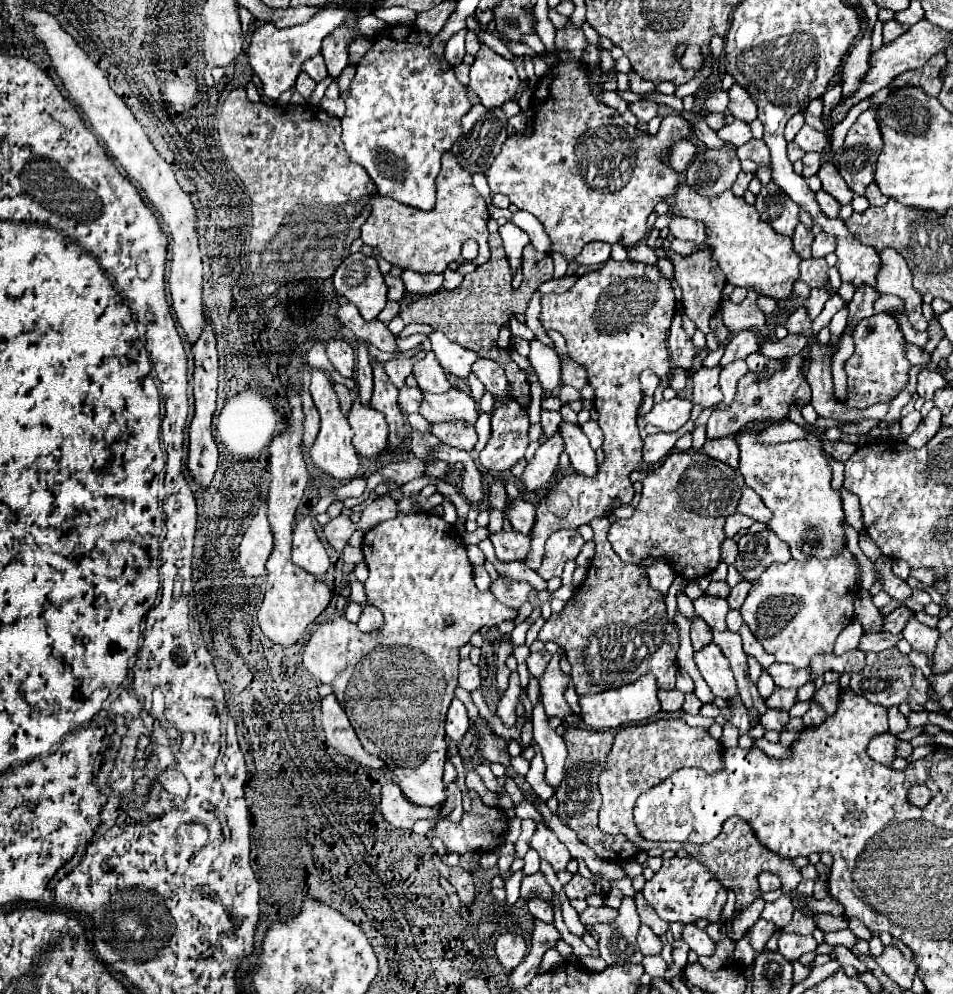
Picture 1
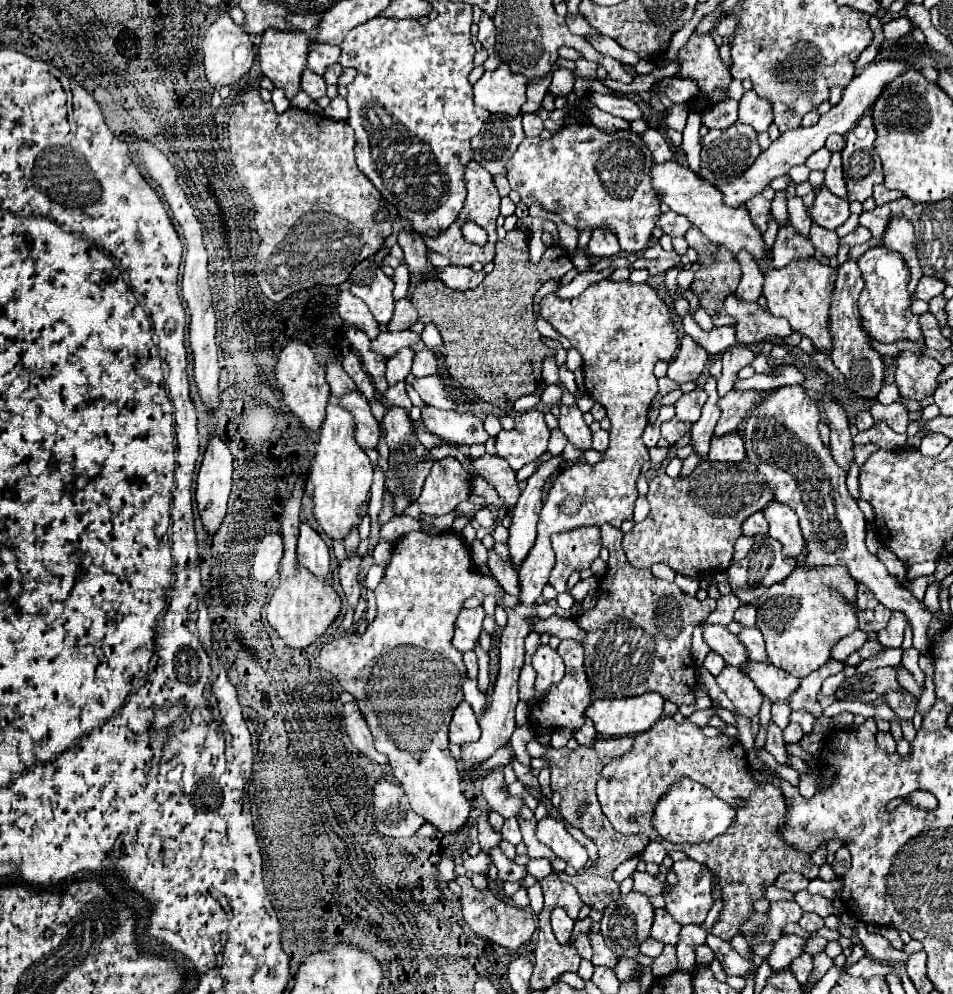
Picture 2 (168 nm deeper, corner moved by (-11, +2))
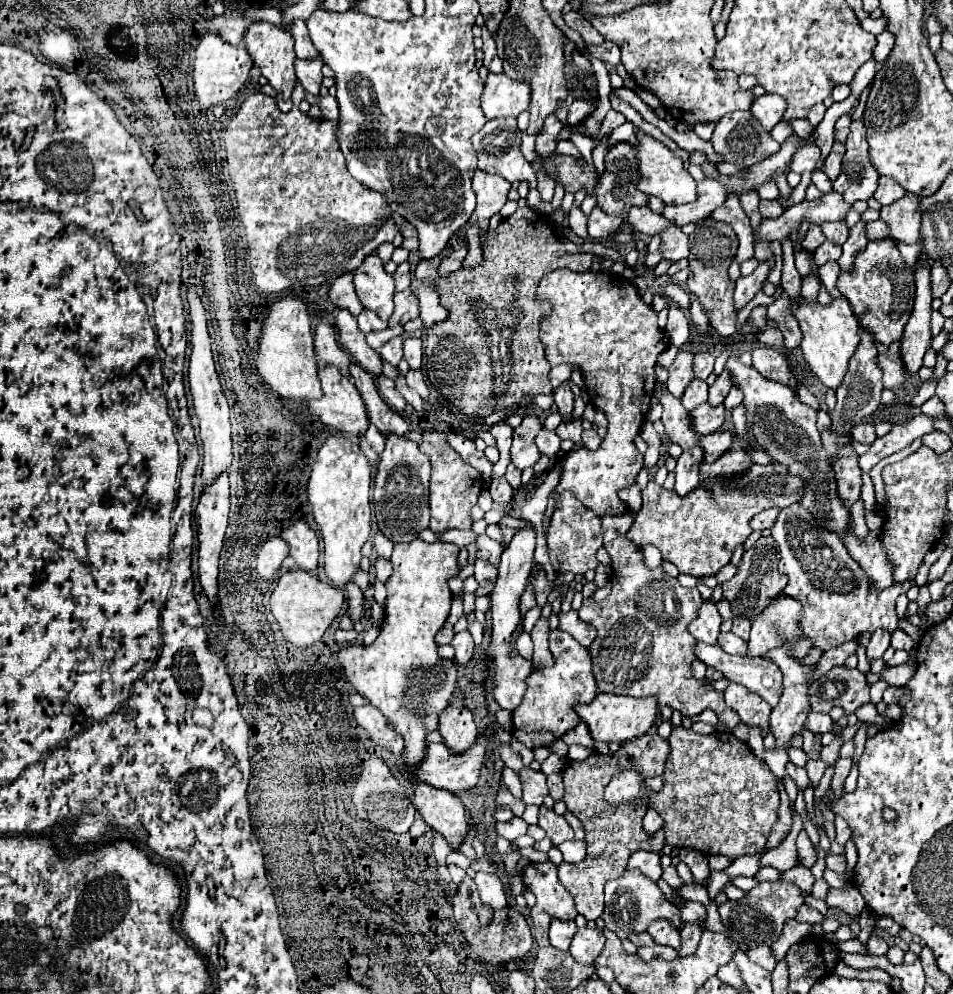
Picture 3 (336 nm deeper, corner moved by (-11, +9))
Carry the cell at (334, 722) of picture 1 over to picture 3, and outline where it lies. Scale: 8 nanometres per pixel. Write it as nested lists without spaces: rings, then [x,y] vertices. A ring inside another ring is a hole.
[[[372,704],[360,706],[354,710],[354,716],[356,716],[358,724],[368,730],[370,738],[378,746],[389,752],[401,754],[404,748],[404,738],[394,730],[394,726],[390,722],[386,722],[384,714],[376,706],[372,706]]]

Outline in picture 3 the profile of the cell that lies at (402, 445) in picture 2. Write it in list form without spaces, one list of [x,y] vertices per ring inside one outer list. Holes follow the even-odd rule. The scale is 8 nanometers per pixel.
[[[388,434],[386,448],[380,454],[372,498],[374,498],[378,530],[394,544],[412,542],[418,538],[420,530],[428,528],[430,522],[428,480],[430,480],[430,462],[426,462],[426,456],[422,456],[418,444],[406,440],[404,436]]]

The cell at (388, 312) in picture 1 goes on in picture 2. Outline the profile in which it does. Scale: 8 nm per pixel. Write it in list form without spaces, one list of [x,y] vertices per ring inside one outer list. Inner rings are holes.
[[[400,299],[396,301],[396,309],[394,309],[394,317],[388,323],[388,331],[404,331],[410,329],[416,323],[416,309],[408,299]]]

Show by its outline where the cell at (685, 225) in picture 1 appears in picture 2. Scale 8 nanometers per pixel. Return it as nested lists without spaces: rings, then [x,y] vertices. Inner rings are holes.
[[[668,211],[668,213],[662,213],[660,215],[658,227],[664,233],[668,233],[670,237],[684,237],[686,231],[692,227],[692,223],[686,217],[682,217],[682,215],[674,213],[674,211]]]

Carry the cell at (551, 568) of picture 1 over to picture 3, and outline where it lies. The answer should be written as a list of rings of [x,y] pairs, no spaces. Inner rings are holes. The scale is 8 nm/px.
[[[562,492],[556,496],[556,504],[552,508],[546,538],[548,538],[550,562],[556,572],[584,574],[586,570],[594,570],[598,566],[596,552],[602,546],[600,518],[592,510],[588,510],[580,500],[576,500],[572,492]]]

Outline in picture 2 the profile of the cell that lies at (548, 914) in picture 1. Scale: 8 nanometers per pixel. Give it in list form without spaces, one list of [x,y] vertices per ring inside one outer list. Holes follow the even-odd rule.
[[[556,907],[556,909],[552,909],[550,921],[552,921],[552,931],[554,931],[556,939],[560,943],[568,943],[572,927],[574,927],[574,919],[570,919],[562,907]]]

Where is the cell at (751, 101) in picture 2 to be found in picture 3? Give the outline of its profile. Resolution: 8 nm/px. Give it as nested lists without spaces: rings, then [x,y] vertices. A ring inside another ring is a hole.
[[[774,94],[758,96],[752,104],[752,114],[762,122],[766,130],[772,130],[782,120],[784,112],[786,112],[784,98],[778,98]]]

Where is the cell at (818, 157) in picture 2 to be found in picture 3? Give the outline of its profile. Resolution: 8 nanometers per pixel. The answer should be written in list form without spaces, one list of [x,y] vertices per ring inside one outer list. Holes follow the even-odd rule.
[[[802,142],[798,146],[798,150],[794,152],[792,156],[792,162],[790,162],[790,170],[796,172],[796,174],[802,174],[802,172],[812,172],[816,162],[820,158],[820,148],[812,142]]]

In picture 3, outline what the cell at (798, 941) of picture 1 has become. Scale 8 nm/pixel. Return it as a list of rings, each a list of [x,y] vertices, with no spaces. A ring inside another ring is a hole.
[[[758,946],[754,950],[746,950],[746,956],[750,962],[754,962],[754,964],[758,964],[770,972],[774,970],[774,954],[768,946]]]

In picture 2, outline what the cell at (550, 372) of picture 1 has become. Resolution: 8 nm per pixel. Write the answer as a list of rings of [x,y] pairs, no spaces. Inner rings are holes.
[[[546,385],[544,393],[542,393],[542,401],[546,405],[558,405],[562,397],[562,387],[560,385]]]

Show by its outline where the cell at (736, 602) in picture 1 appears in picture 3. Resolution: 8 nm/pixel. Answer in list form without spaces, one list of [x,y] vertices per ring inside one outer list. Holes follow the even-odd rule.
[[[734,618],[732,632],[734,632],[736,636],[740,636],[744,642],[748,642],[748,634],[750,634],[750,620],[746,620],[746,618]]]

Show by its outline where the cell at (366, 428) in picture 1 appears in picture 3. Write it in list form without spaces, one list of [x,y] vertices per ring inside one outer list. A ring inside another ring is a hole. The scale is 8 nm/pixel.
[[[334,366],[320,368],[318,378],[324,396],[320,400],[310,400],[310,412],[334,430],[354,436],[364,434],[368,428],[368,418],[356,386]]]

